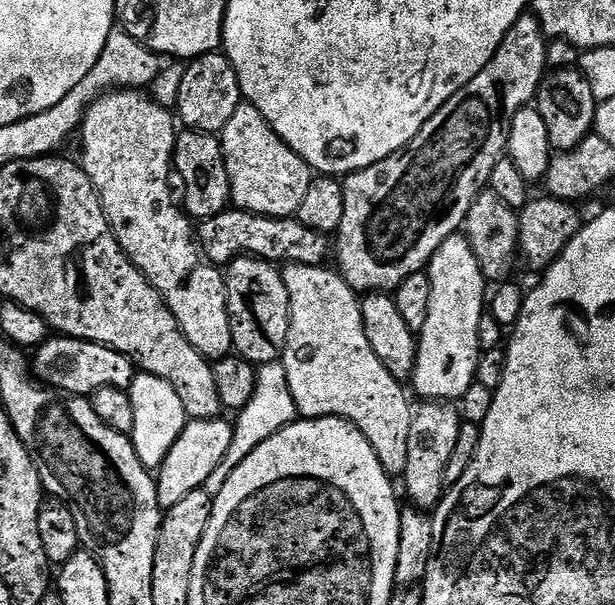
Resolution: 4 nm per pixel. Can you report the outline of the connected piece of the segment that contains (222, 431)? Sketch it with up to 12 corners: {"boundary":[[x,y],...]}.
{"boundary":[[190,419],[155,475],[162,508],[202,490],[233,423]]}

